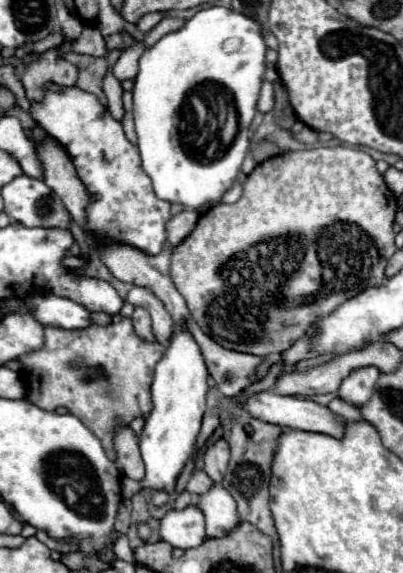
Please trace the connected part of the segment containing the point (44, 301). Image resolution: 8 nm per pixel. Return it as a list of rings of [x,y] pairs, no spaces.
[[[37,293],[27,297],[25,301],[33,305],[31,315],[45,327],[53,325],[61,329],[85,329],[91,325],[91,313],[71,299],[57,297],[51,293]]]

